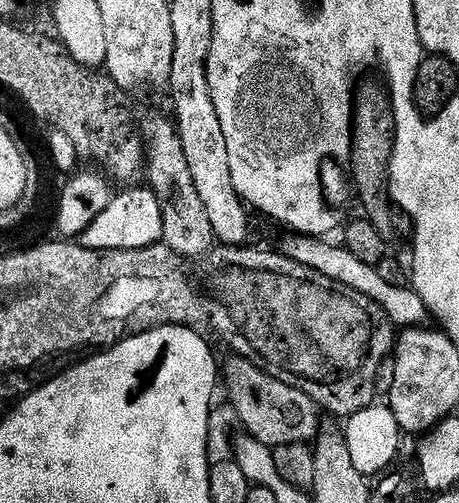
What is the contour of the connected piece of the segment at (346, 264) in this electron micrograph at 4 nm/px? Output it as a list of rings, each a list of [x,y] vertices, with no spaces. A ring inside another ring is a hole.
[[[288,235],[282,246],[282,252],[285,257],[294,259],[294,263],[302,263],[318,275],[326,275],[326,279],[334,279],[354,291],[369,297],[382,311],[387,315],[388,320],[393,326],[401,330],[415,329],[425,324],[424,320],[429,320],[428,305],[422,303],[422,299],[416,294],[415,289],[411,287],[394,287],[391,283],[385,283],[382,275],[378,275],[376,266],[362,263],[362,259],[350,255],[350,251],[345,249],[343,244],[336,243],[331,245],[331,240],[321,239],[319,237],[306,237],[303,235]]]

